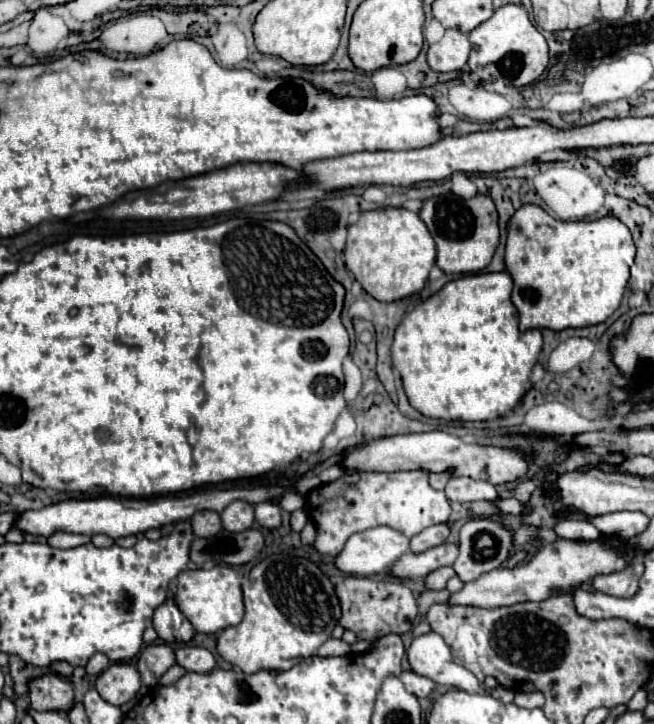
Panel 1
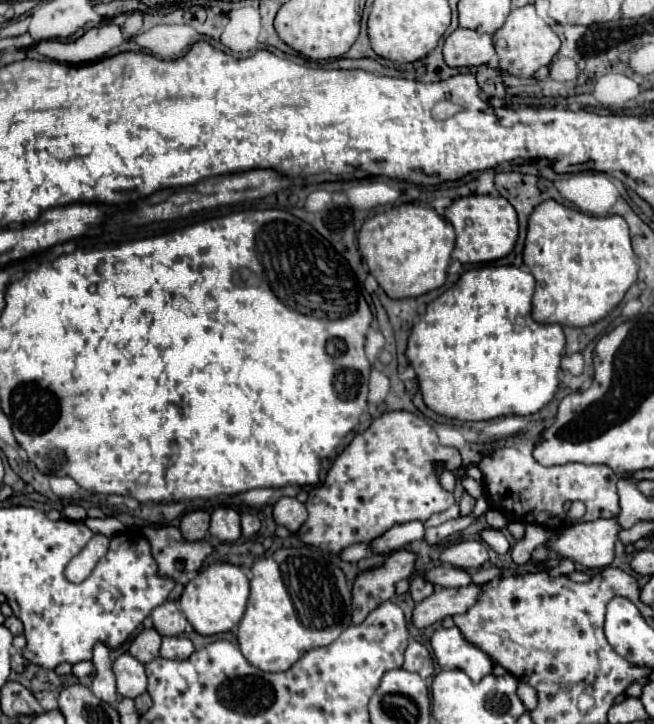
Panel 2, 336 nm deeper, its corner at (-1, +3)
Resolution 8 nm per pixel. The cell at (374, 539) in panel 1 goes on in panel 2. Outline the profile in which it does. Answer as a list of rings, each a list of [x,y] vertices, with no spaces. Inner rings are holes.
[[[406,522],[406,524],[396,524],[386,534],[378,536],[372,542],[372,548],[374,548],[374,552],[390,554],[390,552],[402,548],[404,544],[410,544],[410,542],[422,540],[422,538],[424,538],[424,524],[422,522]]]

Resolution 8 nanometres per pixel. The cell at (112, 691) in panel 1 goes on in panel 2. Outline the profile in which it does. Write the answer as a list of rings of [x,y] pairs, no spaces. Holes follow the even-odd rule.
[[[128,652],[120,654],[114,660],[114,676],[116,676],[116,686],[118,692],[124,698],[138,698],[140,694],[146,692],[146,672],[144,672],[144,664],[138,662],[134,656],[130,656]]]

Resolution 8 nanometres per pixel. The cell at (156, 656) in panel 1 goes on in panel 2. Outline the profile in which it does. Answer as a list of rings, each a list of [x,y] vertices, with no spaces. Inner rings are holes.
[[[150,628],[150,630],[142,630],[130,644],[128,652],[138,658],[142,664],[148,664],[152,658],[158,656],[158,650],[160,650],[160,642],[162,642],[162,636]]]

